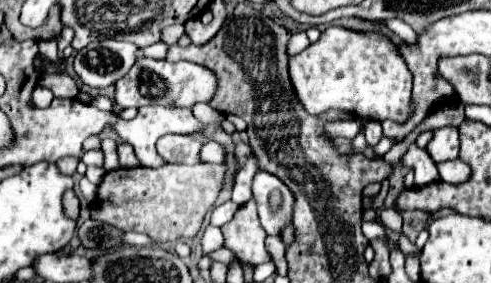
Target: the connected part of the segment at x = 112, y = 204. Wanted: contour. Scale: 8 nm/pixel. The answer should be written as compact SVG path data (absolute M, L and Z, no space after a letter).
M163 164L161 168L145 168L145 166L135 166L135 168L117 168L113 172L107 172L97 186L95 194L95 206L91 208L91 216L107 222L115 228L121 230L133 230L151 236L155 242L173 242L177 238L193 238L203 222L205 212L213 206L219 190L221 190L221 180L223 180L225 168L221 164Z

